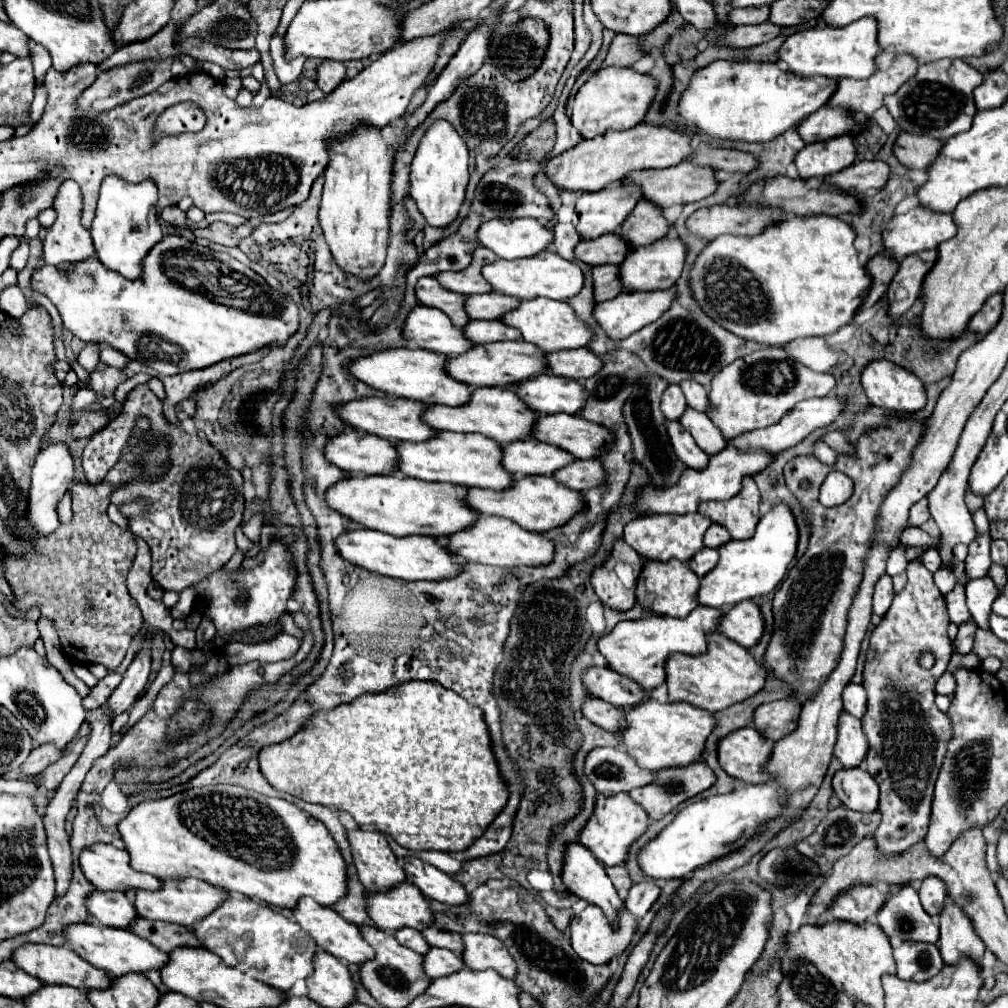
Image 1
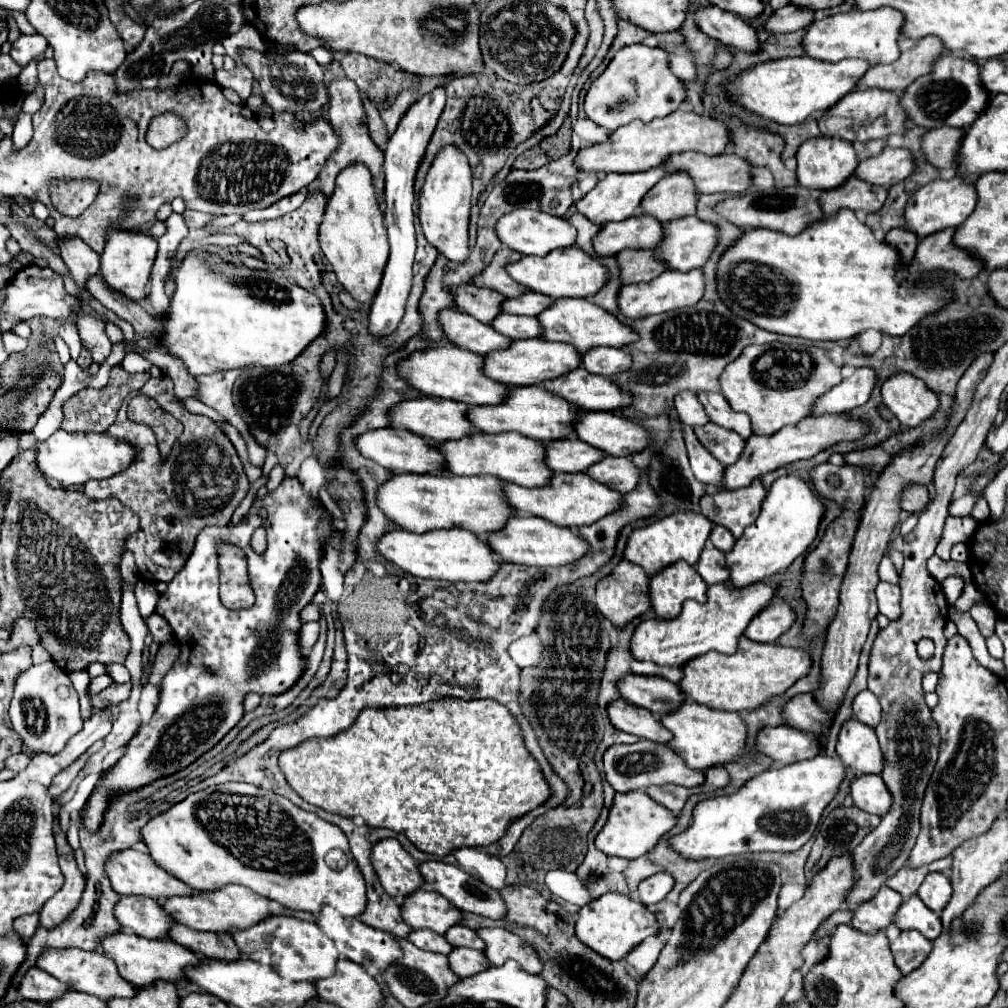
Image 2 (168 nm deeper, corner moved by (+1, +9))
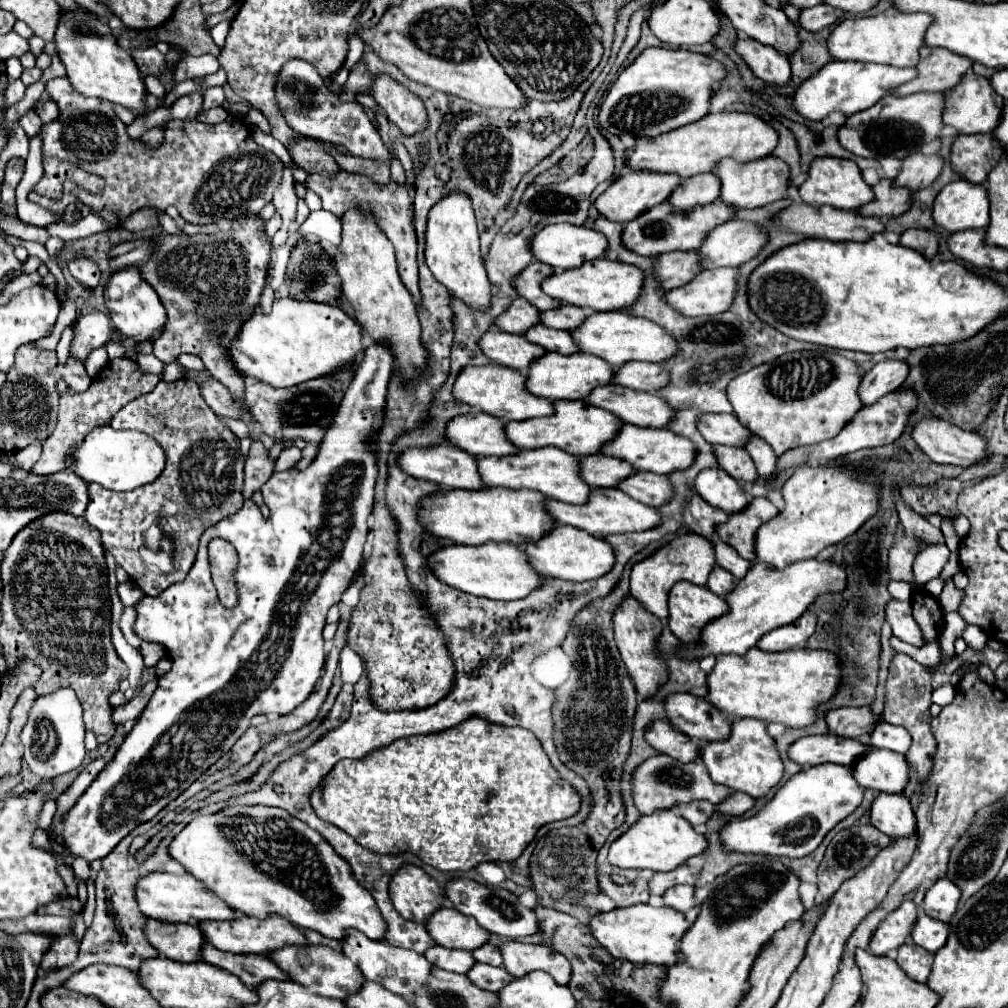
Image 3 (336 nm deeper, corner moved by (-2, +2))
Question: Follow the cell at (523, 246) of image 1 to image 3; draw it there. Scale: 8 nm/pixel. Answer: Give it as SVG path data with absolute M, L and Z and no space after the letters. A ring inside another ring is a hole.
M552 224L546 226L544 230L540 230L534 238L532 238L532 252L534 256L552 266L556 272L564 272L570 268L580 268L584 262L588 260L596 260L606 256L608 250L608 240L604 234L586 228L586 226L574 226L574 224Z

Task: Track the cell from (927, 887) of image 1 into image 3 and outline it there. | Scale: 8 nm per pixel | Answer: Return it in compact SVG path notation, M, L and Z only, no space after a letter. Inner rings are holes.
M940 878L924 898L924 912L940 922L950 922L960 900L960 890L948 878Z

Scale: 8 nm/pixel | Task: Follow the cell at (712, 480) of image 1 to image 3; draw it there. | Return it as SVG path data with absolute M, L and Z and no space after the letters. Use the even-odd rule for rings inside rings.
M900 388L896 392L890 392L888 396L880 398L878 402L864 406L856 414L856 418L848 426L844 426L844 430L836 438L830 438L830 440L824 440L824 442L812 444L812 446L802 446L802 448L790 450L788 454L780 456L778 458L778 472L782 472L784 468L796 468L796 466L808 464L808 462L830 462L834 458L852 454L860 448L874 448L874 446L892 444L894 440L898 440L902 436L902 432L908 426L908 418L916 408L918 408L918 394L912 388L908 388L908 390Z

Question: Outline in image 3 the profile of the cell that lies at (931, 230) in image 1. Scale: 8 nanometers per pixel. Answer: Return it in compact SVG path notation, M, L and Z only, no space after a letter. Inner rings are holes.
M968 180L950 182L936 196L932 216L948 232L986 228L990 224L988 190Z

